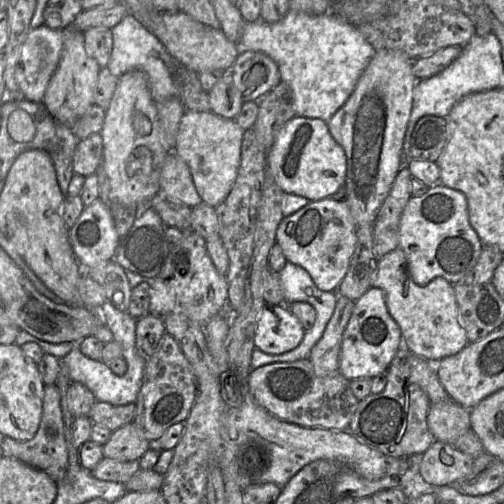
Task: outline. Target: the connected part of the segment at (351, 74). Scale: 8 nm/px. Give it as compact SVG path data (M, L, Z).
M292 9L276 23L246 22L238 45L261 51L275 61L281 80L293 91L296 115L324 121L345 104L377 51L354 25L332 11L310 15Z

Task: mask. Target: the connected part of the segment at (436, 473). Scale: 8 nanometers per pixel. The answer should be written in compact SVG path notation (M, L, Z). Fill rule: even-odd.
M436 440L422 454L420 474L430 485L450 485L468 476L474 462L475 458L454 445Z

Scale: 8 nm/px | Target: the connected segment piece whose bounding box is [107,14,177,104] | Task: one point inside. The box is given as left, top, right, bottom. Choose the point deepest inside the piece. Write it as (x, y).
(135, 47)

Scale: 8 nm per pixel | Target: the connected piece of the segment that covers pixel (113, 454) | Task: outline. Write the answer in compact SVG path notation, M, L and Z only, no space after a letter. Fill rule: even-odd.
M133 422L113 431L102 446L104 458L119 461L139 460L151 447L152 444Z

